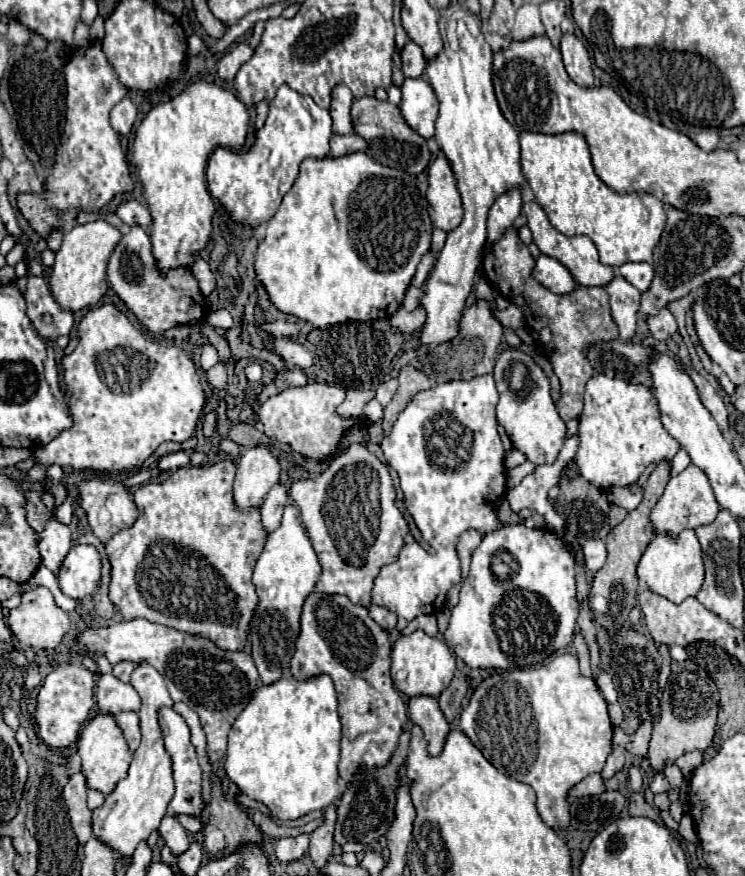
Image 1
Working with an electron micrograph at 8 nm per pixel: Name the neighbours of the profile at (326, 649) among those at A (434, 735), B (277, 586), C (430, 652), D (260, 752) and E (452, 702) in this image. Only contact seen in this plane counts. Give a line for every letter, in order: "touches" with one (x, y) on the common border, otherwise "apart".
A: touches (407, 709)
B: touches (298, 632)
C: touches (391, 676)
D: touches (337, 713)
E: apart

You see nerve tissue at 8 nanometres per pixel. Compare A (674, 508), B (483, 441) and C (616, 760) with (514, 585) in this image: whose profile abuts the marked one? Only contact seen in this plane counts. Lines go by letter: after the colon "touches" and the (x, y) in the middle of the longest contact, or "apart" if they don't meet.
A: apart
B: touches (492, 531)
C: apart

